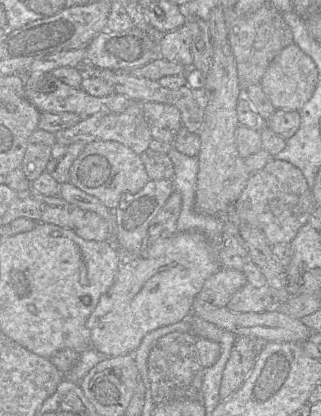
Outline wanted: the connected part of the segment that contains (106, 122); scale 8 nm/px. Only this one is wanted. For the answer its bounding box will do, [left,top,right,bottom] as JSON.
[55,101,153,155]

